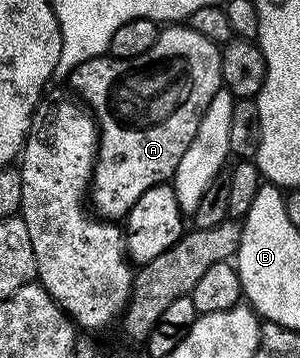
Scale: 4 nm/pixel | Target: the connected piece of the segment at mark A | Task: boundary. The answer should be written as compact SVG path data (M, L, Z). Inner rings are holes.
M174 23L163 28L156 43L136 59L103 55L70 72L68 84L98 122L98 157L88 201L99 218L125 218L148 187L165 185L173 178L212 95L223 88L221 58L219 46L192 31L189 24Z

